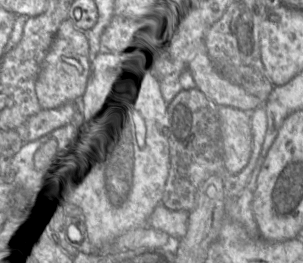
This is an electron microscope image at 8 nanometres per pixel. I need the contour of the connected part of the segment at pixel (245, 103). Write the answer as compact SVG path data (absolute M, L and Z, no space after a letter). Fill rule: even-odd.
M205 43L188 65L196 87L217 106L229 106L251 113L263 103L242 87L222 76L212 64Z

